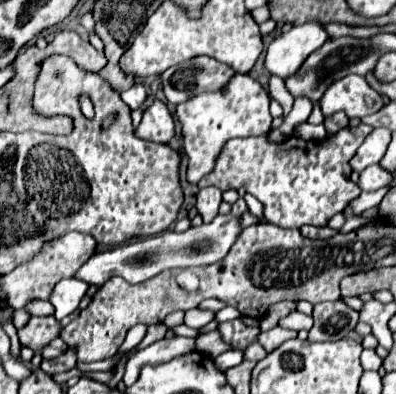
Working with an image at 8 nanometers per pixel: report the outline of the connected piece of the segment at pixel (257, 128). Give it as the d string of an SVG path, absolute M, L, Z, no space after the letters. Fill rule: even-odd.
M236 74L230 84L218 92L204 92L188 102L176 106L176 118L182 124L184 152L188 156L188 182L198 184L202 176L212 172L218 152L222 152L226 140L264 136L270 130L272 116L268 112L268 92L248 74Z

